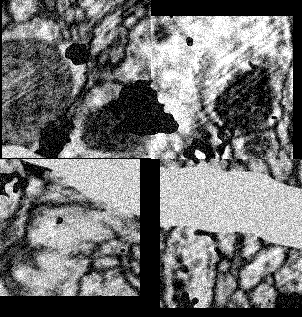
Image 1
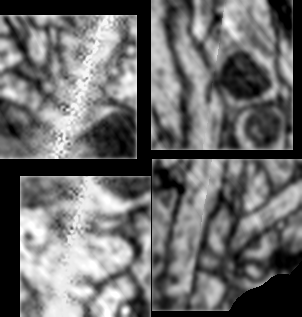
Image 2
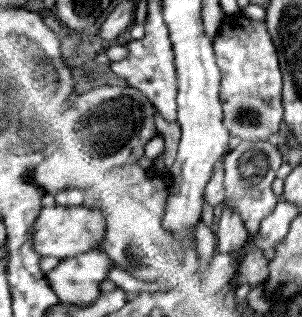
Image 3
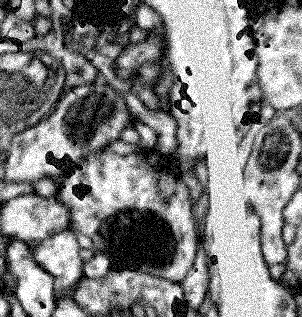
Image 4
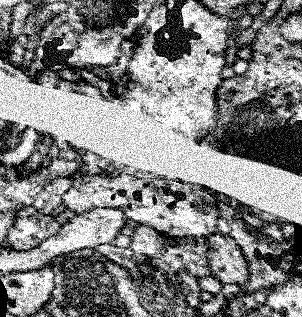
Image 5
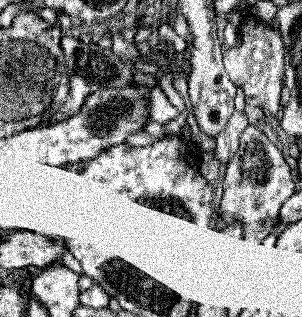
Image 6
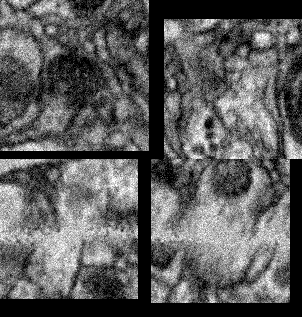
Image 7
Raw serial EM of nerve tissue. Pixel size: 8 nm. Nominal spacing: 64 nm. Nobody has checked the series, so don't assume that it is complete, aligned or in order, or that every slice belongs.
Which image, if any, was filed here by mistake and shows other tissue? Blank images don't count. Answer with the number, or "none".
5

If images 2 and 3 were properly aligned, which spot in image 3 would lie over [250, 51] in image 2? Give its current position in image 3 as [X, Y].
[255, 95]

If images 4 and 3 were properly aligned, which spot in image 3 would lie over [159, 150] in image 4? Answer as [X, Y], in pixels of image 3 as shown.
[166, 162]

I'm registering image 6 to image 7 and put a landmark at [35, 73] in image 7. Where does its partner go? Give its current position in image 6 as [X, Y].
[51, 62]

